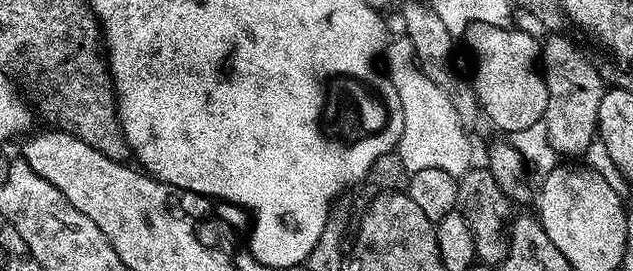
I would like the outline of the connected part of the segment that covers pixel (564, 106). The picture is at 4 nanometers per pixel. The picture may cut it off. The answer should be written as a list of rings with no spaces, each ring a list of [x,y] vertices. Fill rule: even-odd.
[[[564,35],[549,36],[542,45],[542,72],[548,92],[543,123],[555,153],[561,158],[579,158],[597,140],[598,103],[602,103],[606,84],[591,59],[574,42],[560,36]]]

